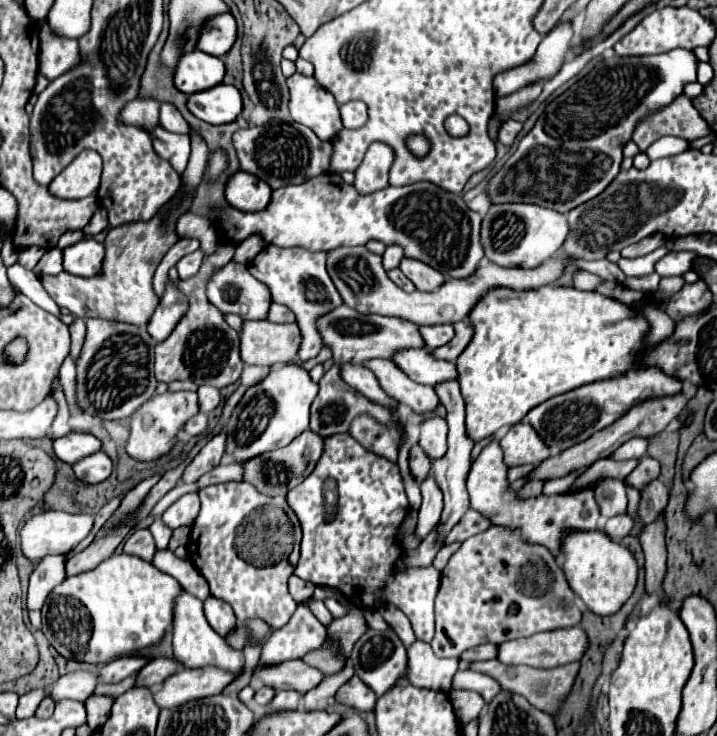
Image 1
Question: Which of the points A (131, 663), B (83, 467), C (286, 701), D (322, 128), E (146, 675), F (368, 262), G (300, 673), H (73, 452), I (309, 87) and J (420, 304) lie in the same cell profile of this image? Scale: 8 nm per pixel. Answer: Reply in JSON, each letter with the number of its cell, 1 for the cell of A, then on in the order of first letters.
{"A":1,"B":2,"C":3,"D":4,"E":5,"F":6,"G":7,"H":8,"I":4,"J":6}

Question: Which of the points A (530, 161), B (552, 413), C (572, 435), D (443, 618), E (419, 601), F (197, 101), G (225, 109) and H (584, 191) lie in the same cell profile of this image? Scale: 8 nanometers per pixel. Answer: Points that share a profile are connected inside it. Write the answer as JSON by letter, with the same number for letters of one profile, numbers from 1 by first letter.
{"A":1,"B":2,"C":2,"D":3,"E":4,"F":5,"G":5,"H":1}

